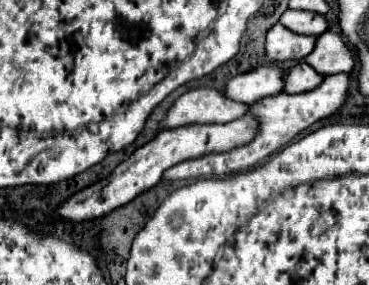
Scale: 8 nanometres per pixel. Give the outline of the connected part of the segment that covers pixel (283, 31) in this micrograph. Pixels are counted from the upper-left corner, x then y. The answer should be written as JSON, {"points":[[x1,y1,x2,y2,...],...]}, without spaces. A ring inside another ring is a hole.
{"points":[[282,24,270,28,266,36,266,56,270,62,304,60,314,50,316,38,288,30]]}

